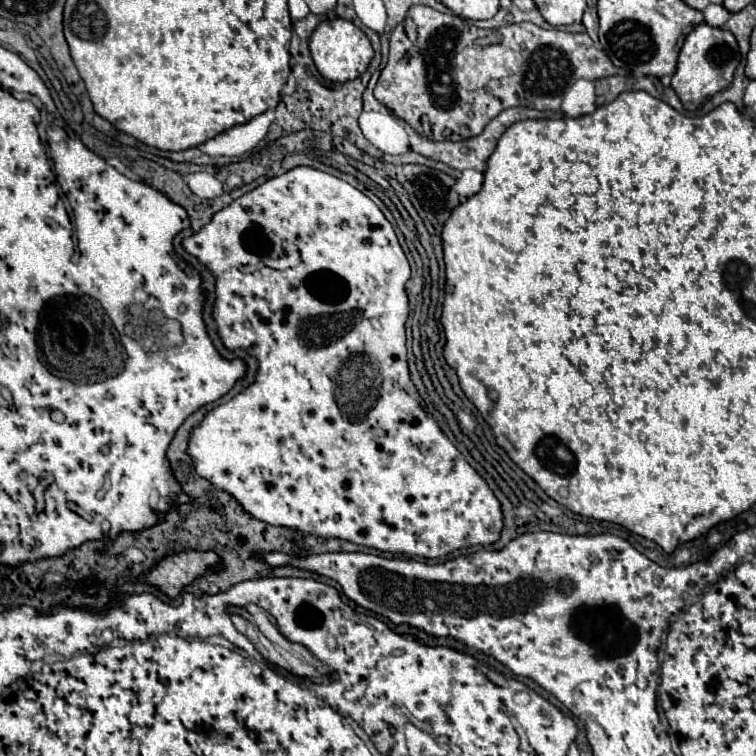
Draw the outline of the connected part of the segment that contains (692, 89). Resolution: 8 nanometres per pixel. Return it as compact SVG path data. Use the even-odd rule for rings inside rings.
M700 24L684 40L684 46L678 56L678 68L672 76L672 88L676 90L686 110L698 110L710 96L730 86L738 64L740 64L740 50L734 34L730 34L724 28Z

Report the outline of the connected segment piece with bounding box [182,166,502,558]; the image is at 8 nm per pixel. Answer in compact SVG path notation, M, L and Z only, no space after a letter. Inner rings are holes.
M298 166L282 176L266 180L262 186L234 200L230 206L214 214L210 224L206 224L198 234L184 238L182 246L186 248L186 252L190 252L202 264L206 264L216 276L214 320L218 324L218 332L224 346L230 350L244 348L260 362L256 382L238 396L234 396L230 402L224 402L210 410L202 424L194 428L188 442L188 450L194 458L194 468L200 476L210 480L216 488L222 488L224 492L232 494L238 502L242 502L248 514L254 514L254 518L266 524L288 526L324 538L344 538L384 552L440 558L458 548L468 548L474 544L492 544L500 538L502 510L494 492L488 488L484 478L462 458L458 448L444 436L444 432L438 428L438 424L426 412L426 408L420 408L420 394L412 384L408 372L404 336L404 322L408 318L408 296L404 284L410 278L410 264L398 244L392 224L366 194L332 174L308 166ZM284 240L292 240L296 244L300 262L294 268L278 270L268 266L268 262L284 256Z

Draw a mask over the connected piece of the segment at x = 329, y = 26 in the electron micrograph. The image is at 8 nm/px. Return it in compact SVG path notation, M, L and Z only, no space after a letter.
M332 18L320 22L310 36L310 52L314 64L318 66L318 72L330 82L348 82L358 78L360 74L366 72L366 68L374 58L374 50L368 36L358 26L354 26L354 22L344 18Z

